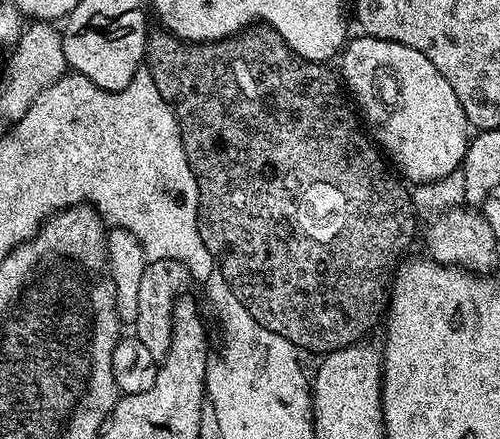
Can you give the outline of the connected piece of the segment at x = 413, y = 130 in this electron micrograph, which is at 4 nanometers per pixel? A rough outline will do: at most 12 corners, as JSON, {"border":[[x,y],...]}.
{"border":[[364,35],[339,77],[406,182],[452,178],[471,126],[415,47]]}

